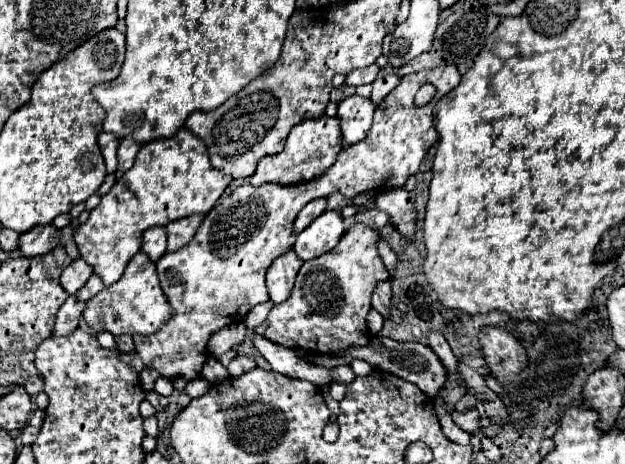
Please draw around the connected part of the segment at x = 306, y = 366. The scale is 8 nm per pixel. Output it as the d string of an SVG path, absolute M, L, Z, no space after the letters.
M251 333L251 341L259 349L259 353L271 363L271 369L281 375L303 379L303 381L315 383L317 387L323 387L327 381L329 383L337 381L337 383L349 385L355 379L349 365L339 365L339 367L331 367L331 369L319 367L317 363L311 363L311 361L299 357L297 351L275 345L273 341L269 341L257 333Z

